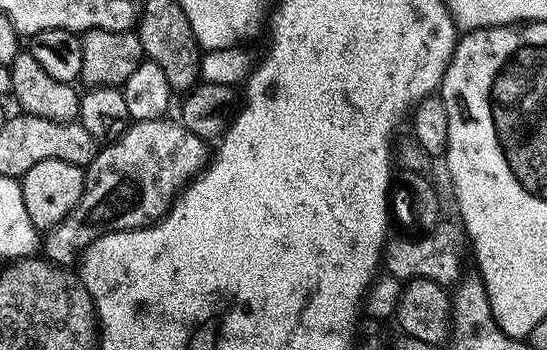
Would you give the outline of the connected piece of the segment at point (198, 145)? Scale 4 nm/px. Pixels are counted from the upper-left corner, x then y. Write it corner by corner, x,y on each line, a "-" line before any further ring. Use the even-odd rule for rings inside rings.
176,119
139,120
130,123
120,140
102,147
97,157
84,169
85,189
79,207
71,210
66,220
50,228
43,236
43,256
54,264
68,265
69,248
81,240
81,211
89,215
93,224
104,220
118,220
125,230
156,224
169,215
175,197
206,167
206,141
184,128
-
105,200
105,201
104,201
-
113,204
125,204
113,208
-
81,240
81,241
80,241

